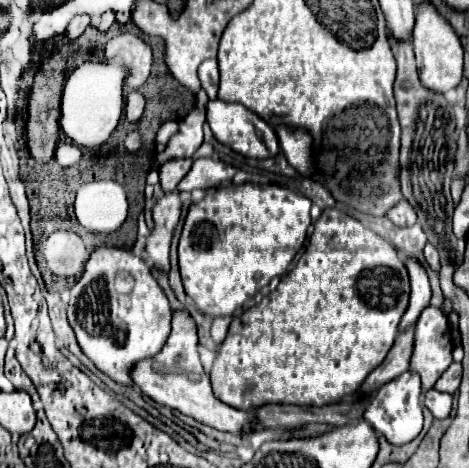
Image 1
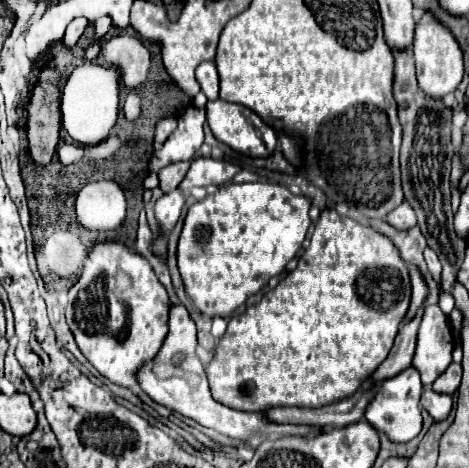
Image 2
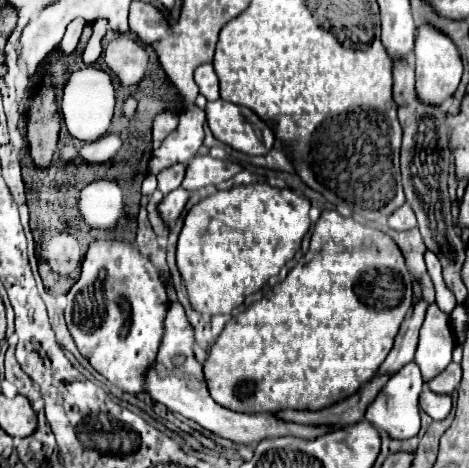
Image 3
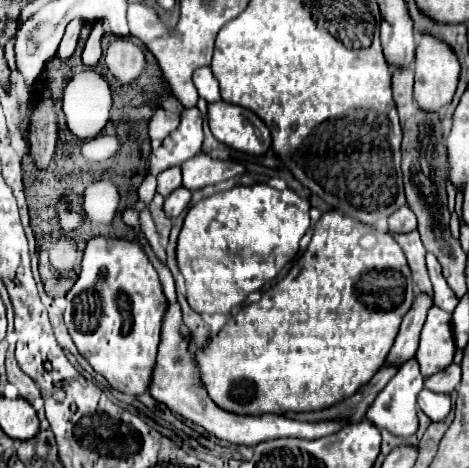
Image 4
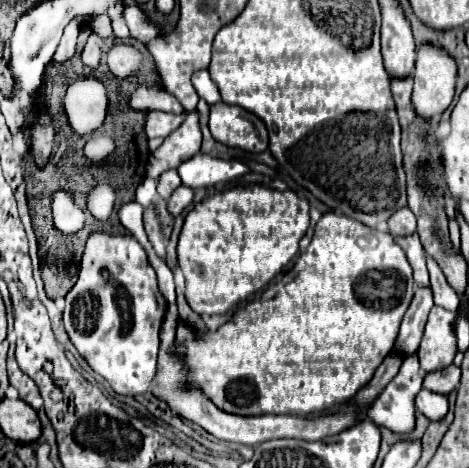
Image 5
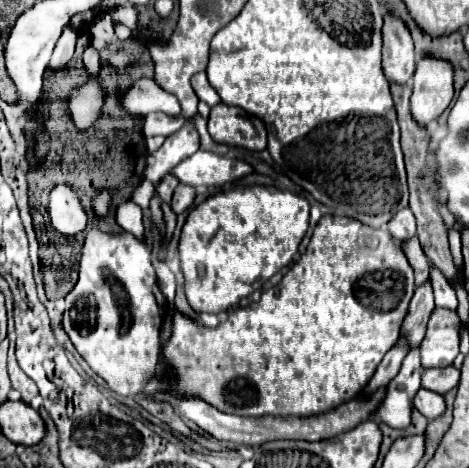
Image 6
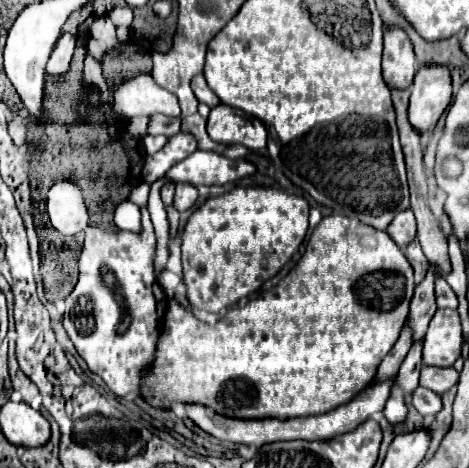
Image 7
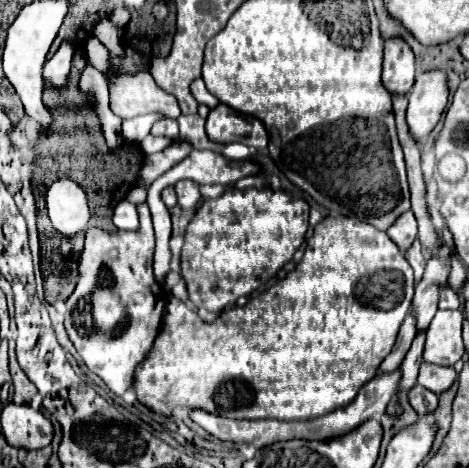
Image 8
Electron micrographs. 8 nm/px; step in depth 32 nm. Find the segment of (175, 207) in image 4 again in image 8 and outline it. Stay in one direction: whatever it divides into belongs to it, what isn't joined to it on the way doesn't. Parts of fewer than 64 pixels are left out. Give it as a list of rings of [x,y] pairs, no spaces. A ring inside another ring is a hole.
[[[180,180],[176,182],[176,196],[178,196],[178,206],[182,209],[184,217],[190,221],[202,204],[200,186],[192,184],[190,180]]]

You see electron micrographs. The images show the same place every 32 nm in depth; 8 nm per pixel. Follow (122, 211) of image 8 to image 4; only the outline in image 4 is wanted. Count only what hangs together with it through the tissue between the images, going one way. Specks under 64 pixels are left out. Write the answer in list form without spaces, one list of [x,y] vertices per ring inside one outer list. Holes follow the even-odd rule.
[[[138,202],[134,206],[128,206],[122,212],[122,220],[136,228],[136,236],[140,240],[143,249],[147,253],[150,261],[158,272],[161,284],[164,284],[164,292],[168,298],[168,310],[164,316],[164,324],[162,324],[162,340],[160,340],[160,348],[158,348],[158,360],[152,372],[152,380],[150,380],[150,394],[154,400],[166,404],[174,414],[184,416],[186,420],[192,420],[194,424],[200,424],[204,430],[208,430],[210,434],[214,434],[216,438],[228,440],[232,444],[244,444],[244,446],[256,446],[264,440],[272,440],[272,438],[304,438],[304,440],[316,440],[328,434],[334,434],[342,428],[342,422],[298,422],[298,420],[290,420],[286,416],[278,416],[278,414],[258,414],[258,416],[244,416],[244,414],[234,414],[234,412],[224,412],[224,408],[216,406],[212,402],[212,398],[208,396],[206,388],[200,384],[200,370],[194,362],[194,356],[190,352],[190,344],[192,344],[192,332],[184,326],[182,322],[182,310],[180,304],[176,302],[175,282],[170,270],[158,261],[144,236],[140,234],[140,222],[138,222],[138,214],[140,210],[145,208],[145,204]]]

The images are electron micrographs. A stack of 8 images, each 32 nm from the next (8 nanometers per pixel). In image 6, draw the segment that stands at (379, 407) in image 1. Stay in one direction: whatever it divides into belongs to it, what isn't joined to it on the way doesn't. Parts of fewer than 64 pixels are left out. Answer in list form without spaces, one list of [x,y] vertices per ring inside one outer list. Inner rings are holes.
[[[418,348],[410,350],[402,362],[398,376],[386,386],[386,396],[376,408],[376,416],[396,430],[406,430],[412,424],[412,398],[420,390],[420,354]]]

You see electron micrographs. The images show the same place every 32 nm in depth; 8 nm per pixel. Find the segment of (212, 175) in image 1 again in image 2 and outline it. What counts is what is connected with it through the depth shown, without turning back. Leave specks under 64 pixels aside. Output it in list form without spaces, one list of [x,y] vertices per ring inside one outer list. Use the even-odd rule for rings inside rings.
[[[196,158],[192,160],[192,166],[186,178],[182,180],[180,188],[190,190],[196,186],[210,186],[210,184],[220,186],[224,182],[230,182],[236,172],[240,172],[240,168],[230,162],[216,162],[212,158]]]

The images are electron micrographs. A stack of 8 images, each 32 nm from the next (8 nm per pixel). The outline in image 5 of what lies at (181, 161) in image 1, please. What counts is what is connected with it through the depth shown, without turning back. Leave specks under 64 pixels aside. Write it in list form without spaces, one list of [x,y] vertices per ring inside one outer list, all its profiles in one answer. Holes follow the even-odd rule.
[[[168,170],[168,172],[160,174],[160,178],[158,178],[158,194],[160,194],[164,200],[168,200],[170,194],[172,194],[180,184],[182,184],[182,180],[180,180],[178,172],[176,172],[176,170]]]

